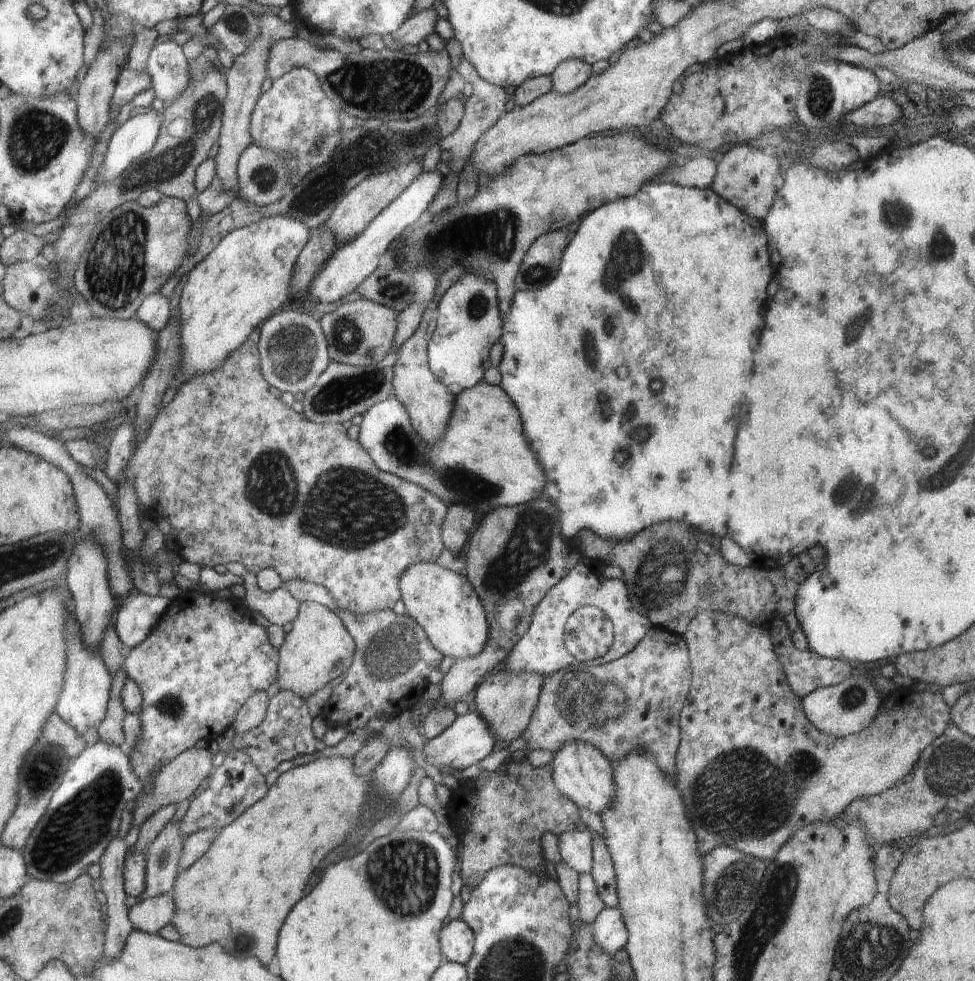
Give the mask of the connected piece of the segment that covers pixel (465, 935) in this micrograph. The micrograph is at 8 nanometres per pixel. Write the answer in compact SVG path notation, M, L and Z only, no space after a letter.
M458 918L444 926L444 956L448 961L466 965L474 954L475 932Z

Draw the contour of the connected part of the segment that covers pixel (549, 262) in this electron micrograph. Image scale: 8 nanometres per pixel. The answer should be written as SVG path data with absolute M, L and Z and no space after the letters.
M560 227L556 232L543 234L532 244L516 275L516 290L538 290L556 278L563 258L562 250L568 242L564 229Z

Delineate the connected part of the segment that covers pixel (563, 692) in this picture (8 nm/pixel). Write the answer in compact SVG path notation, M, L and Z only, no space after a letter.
M653 626L634 651L618 660L597 666L581 662L545 676L538 707L526 733L521 736L526 742L526 751L540 748L556 753L570 740L580 740L599 748L609 761L618 762L632 752L644 750L656 760L658 768L670 776L675 772L675 756L680 744L678 714L686 702L691 676L691 656L683 636Z

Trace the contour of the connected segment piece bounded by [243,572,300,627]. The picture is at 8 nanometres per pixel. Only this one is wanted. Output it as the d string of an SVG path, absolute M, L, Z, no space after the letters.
M247 572L243 585L247 591L245 601L250 610L262 614L272 625L283 627L299 616L300 602L283 586L278 590L264 592L257 584L256 573Z

